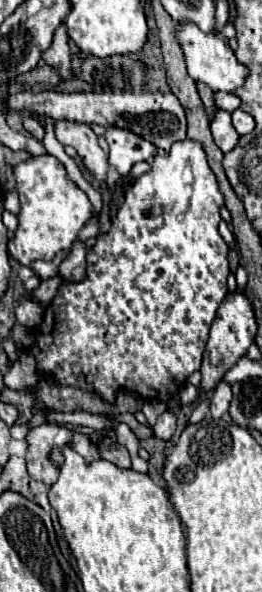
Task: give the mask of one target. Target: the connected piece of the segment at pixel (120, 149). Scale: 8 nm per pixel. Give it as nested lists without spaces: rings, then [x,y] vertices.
[[[114,126],[106,128],[106,142],[108,164],[114,166],[122,176],[126,176],[136,162],[150,160],[150,156],[154,156],[156,150],[148,140]]]

